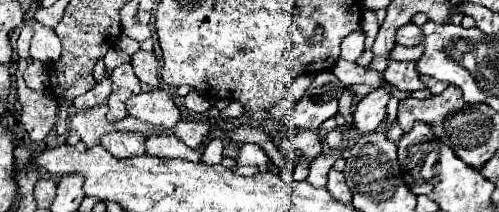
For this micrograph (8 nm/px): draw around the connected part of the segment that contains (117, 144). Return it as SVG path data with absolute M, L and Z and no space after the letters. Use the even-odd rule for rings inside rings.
M113 131L101 137L101 143L115 155L117 159L127 159L135 155L145 155L145 137L141 133L125 133Z

